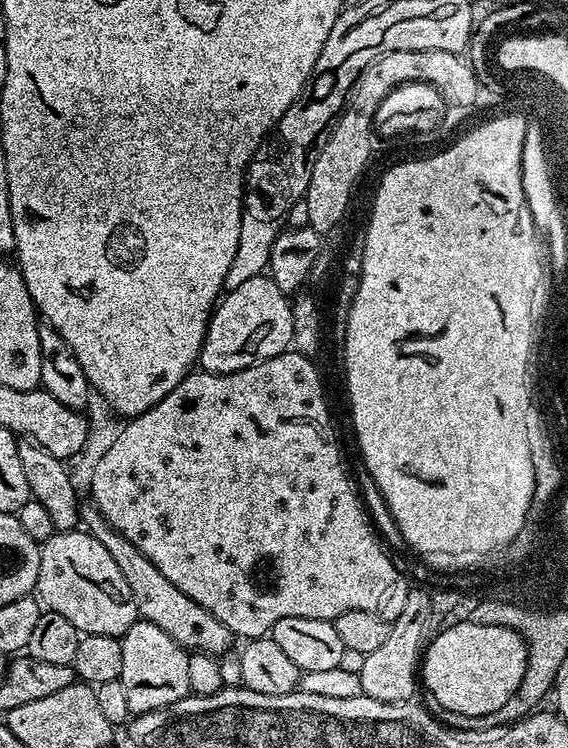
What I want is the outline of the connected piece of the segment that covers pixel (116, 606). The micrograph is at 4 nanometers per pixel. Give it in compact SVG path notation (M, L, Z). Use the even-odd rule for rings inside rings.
M87 530L57 531L55 536L40 544L38 582L34 592L47 611L62 614L62 618L74 622L76 629L85 636L106 634L119 638L124 636L126 630L130 630L130 626L134 626L138 619L134 594L130 594L126 578L122 578L118 565L114 558L110 558L106 546L102 546L102 542L98 542L98 538L91 536Z

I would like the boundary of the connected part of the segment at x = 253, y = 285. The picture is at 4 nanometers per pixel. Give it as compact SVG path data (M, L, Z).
M261 274L231 289L217 303L208 321L198 364L205 372L230 374L289 351L293 340L289 293L278 290L271 275Z

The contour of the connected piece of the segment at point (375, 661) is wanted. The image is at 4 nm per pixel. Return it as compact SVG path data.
M416 586L409 591L406 606L402 606L402 614L398 614L398 618L391 621L392 629L386 642L382 642L382 646L378 646L378 650L374 650L364 658L362 670L359 672L363 695L378 698L378 702L402 702L403 700L412 700L415 697L416 684L418 688L418 665L422 660L422 645L425 643L424 623L430 620L433 615L429 593L424 593L423 590L423 587Z

